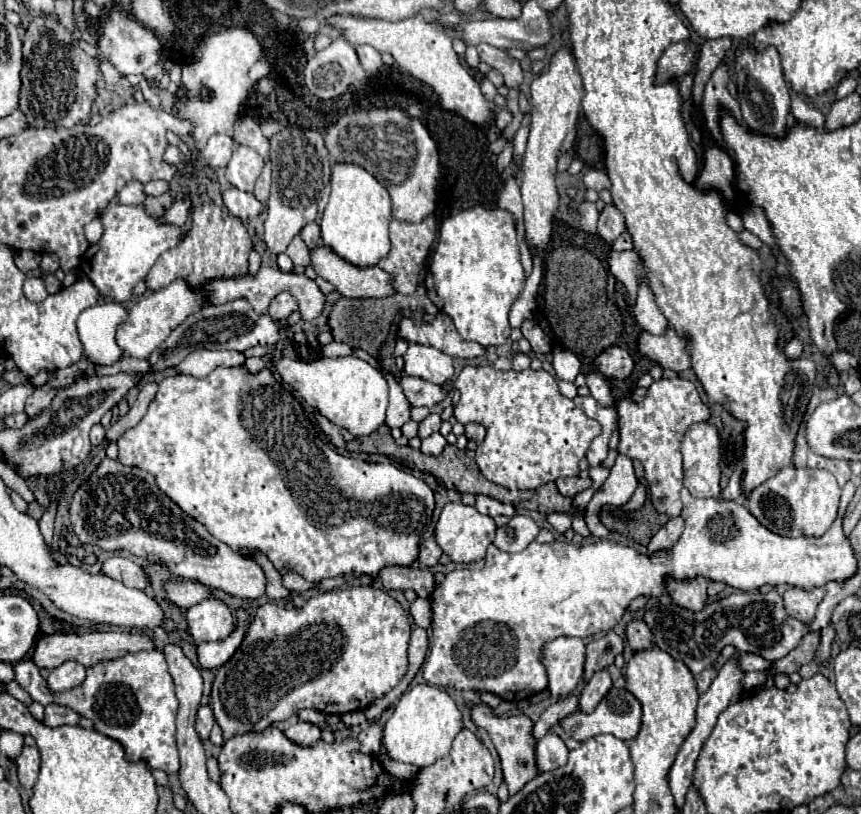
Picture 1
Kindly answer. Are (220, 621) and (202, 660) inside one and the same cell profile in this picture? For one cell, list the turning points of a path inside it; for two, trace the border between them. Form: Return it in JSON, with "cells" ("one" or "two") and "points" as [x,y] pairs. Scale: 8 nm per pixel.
{"cells":"two","points":[[196,645],[201,644],[201,642],[219,641],[228,638],[234,632],[234,629],[236,629],[237,627],[235,613]]}

